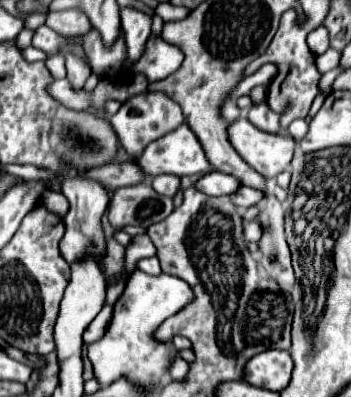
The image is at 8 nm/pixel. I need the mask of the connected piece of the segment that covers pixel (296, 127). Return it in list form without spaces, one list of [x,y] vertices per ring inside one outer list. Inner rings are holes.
[[[294,120],[294,122],[286,128],[286,132],[288,132],[296,142],[300,142],[300,138],[306,136],[306,132],[308,132],[308,120]]]

